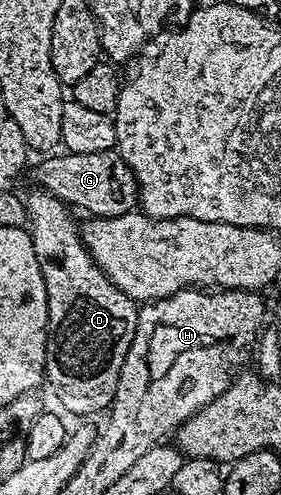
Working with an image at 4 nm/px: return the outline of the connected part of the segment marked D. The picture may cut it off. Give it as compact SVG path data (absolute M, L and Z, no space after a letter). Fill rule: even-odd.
M34 190L30 197L25 197L26 214L28 217L28 231L34 240L36 250L36 262L40 262L40 274L44 274L44 290L48 298L48 318L46 319L46 374L45 379L50 380L50 388L54 391L54 396L58 399L57 407L63 413L71 412L74 416L84 416L80 418L94 418L97 412L105 413L114 402L114 392L118 388L120 378L120 366L124 366L124 358L128 354L128 346L132 346L132 338L136 334L138 325L139 305L131 300L128 294L124 294L115 286L111 280L100 270L100 266L90 257L90 251L86 249L82 242L79 225L74 225L71 209L62 200L57 200L52 194L41 190Z

